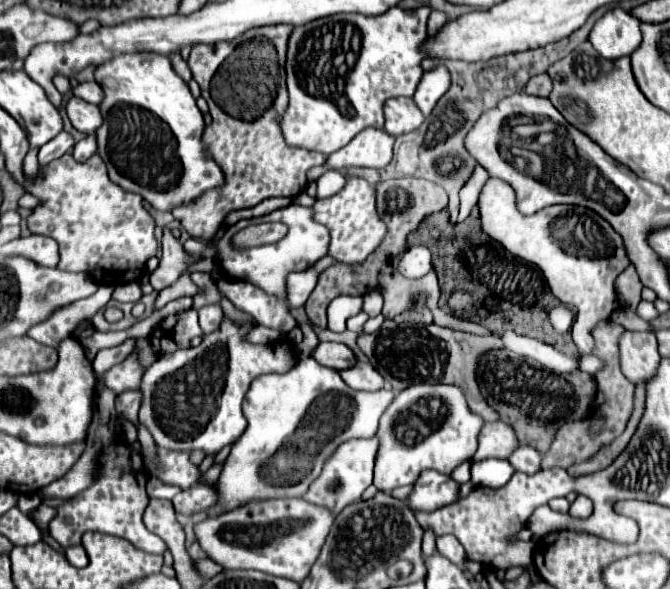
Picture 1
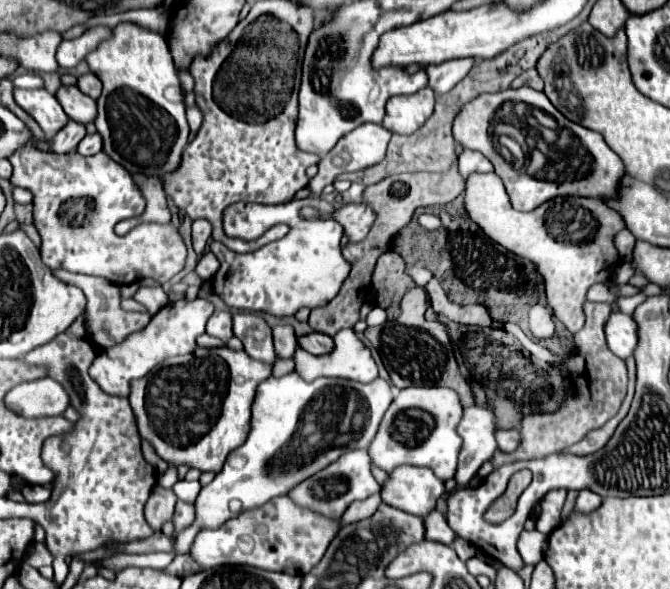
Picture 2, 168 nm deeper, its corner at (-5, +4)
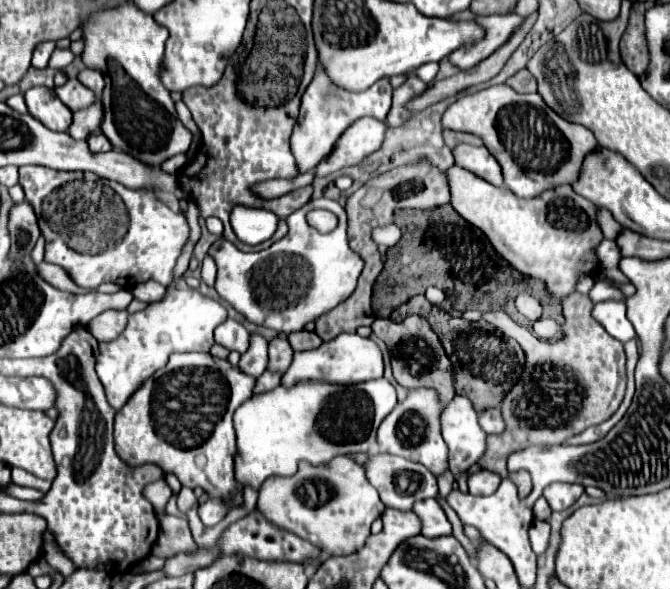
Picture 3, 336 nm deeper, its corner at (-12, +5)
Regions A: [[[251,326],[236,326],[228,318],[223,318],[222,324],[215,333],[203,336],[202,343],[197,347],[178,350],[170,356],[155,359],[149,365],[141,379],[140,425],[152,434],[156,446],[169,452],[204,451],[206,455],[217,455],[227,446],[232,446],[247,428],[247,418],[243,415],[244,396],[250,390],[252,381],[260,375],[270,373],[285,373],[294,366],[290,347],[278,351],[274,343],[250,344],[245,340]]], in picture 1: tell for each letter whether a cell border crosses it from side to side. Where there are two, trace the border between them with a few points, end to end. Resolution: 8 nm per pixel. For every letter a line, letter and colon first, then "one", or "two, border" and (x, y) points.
A: one

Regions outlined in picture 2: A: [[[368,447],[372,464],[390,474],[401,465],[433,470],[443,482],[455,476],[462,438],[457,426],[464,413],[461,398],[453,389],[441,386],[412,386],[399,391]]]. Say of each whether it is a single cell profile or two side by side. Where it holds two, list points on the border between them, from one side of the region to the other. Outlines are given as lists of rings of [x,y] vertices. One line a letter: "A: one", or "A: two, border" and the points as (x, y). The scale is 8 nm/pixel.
A: one

